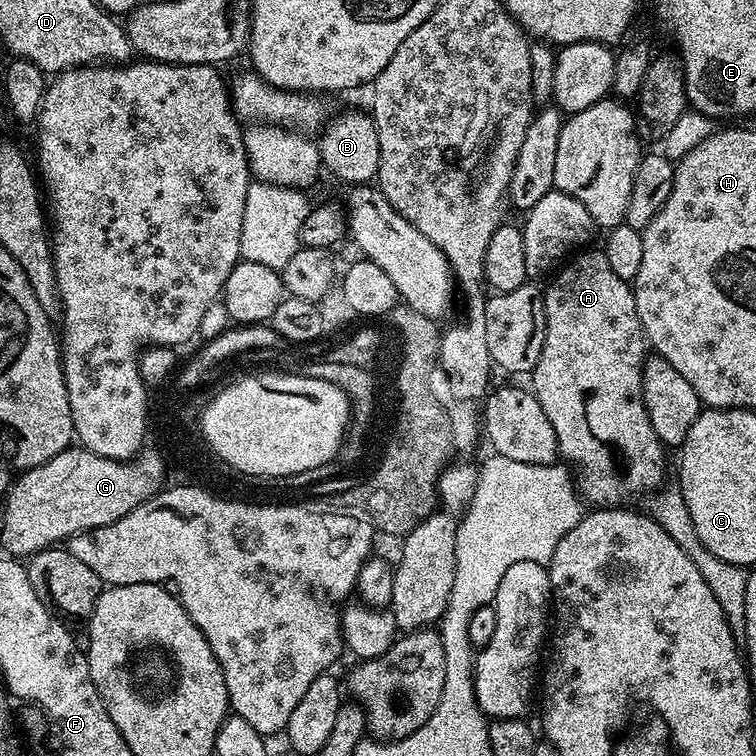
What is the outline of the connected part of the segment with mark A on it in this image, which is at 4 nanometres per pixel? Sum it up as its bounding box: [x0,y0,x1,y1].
[530,250,666,508]

